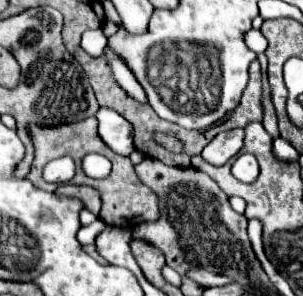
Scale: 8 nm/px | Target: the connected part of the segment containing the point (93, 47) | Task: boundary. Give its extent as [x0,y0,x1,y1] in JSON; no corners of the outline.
[82,29,106,55]

